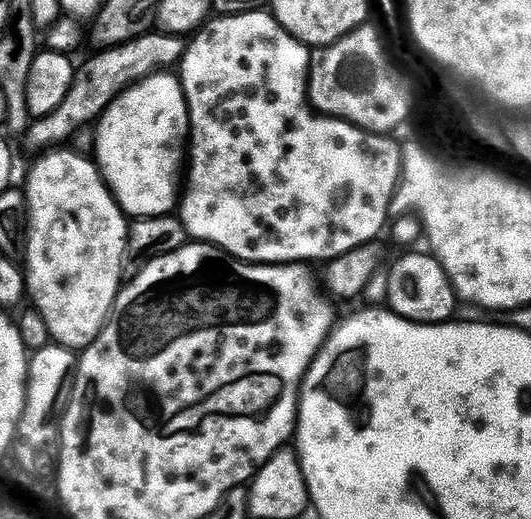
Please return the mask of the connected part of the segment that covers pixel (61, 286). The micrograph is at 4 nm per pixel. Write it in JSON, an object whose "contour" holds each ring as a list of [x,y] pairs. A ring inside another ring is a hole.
{"contour":[[[65,146],[38,156],[41,157],[34,162],[29,172],[29,181],[23,185],[25,201],[29,207],[27,239],[23,249],[27,296],[30,301],[33,299],[32,307],[35,311],[43,314],[43,322],[47,322],[52,343],[84,350],[93,345],[95,338],[99,338],[113,312],[117,293],[123,287],[121,267],[125,261],[125,243],[129,241],[130,221],[106,186],[101,169],[90,157],[88,160],[77,152],[68,152]]]}

